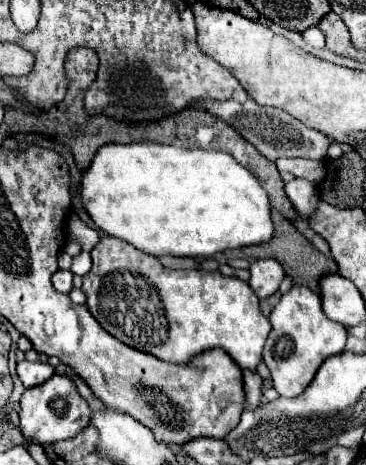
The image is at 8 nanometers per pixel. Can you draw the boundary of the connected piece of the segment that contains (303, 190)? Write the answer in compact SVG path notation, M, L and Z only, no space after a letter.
M292 179L292 181L284 183L284 191L286 191L286 197L290 199L290 203L294 205L294 209L298 211L298 215L308 217L308 215L312 215L316 211L318 191L310 181Z

